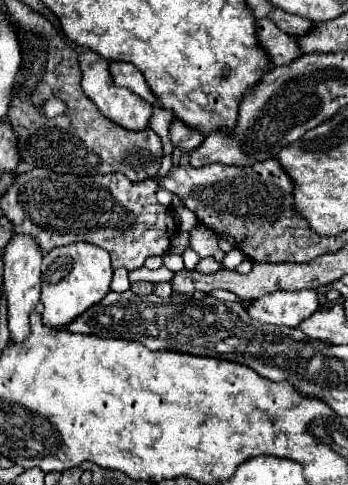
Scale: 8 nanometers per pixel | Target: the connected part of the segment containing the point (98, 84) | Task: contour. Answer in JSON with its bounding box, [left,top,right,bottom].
[79,51,151,131]

